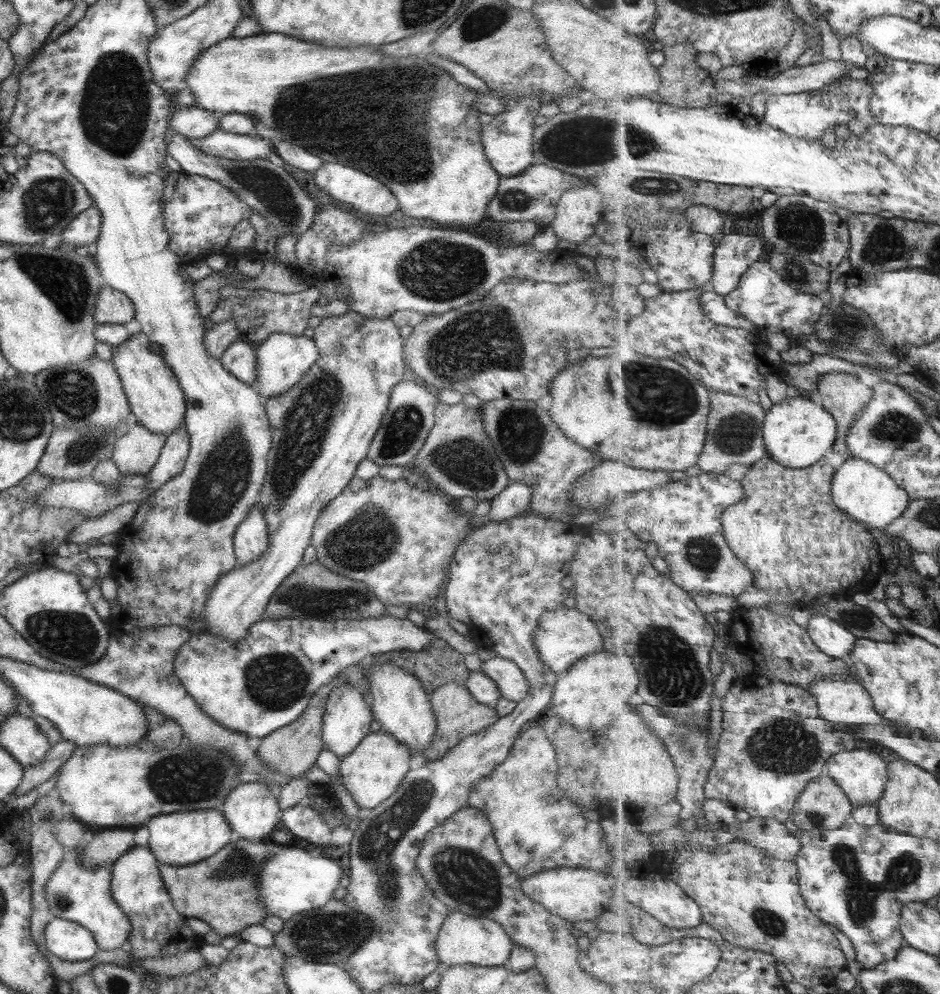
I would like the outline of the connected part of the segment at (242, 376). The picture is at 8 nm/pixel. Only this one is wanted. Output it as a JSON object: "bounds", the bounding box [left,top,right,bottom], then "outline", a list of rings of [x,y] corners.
{"bounds":[218,338,256,385],"outline":[[[237,338],[218,358],[222,367],[243,384],[250,385],[256,379],[254,347]]]}

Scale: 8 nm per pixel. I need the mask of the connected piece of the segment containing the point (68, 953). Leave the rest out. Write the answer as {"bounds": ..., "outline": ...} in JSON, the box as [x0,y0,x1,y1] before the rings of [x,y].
{"bounds":[44,919,98,962],"outline":[[[51,919],[45,925],[44,945],[51,954],[67,962],[87,960],[98,950],[91,932],[63,919]]]}

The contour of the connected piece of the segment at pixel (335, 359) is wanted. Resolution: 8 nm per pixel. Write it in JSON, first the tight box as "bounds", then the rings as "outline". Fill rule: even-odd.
{"bounds":[201,310,405,644],"outline":[[[351,310],[342,315],[335,315],[332,317],[321,318],[318,326],[313,330],[309,331],[311,338],[315,343],[318,350],[317,360],[309,367],[309,370],[298,380],[298,384],[294,384],[287,392],[280,394],[279,396],[274,396],[273,398],[268,398],[266,403],[263,404],[264,411],[266,412],[266,417],[268,420],[269,428],[271,429],[270,434],[270,449],[268,450],[268,455],[266,458],[266,471],[263,479],[263,484],[261,485],[261,490],[258,496],[258,505],[261,507],[261,512],[265,523],[267,524],[267,535],[268,542],[267,548],[261,553],[261,556],[257,557],[257,560],[237,569],[231,570],[229,573],[225,573],[223,576],[219,577],[219,580],[214,584],[213,589],[209,592],[207,600],[205,600],[205,615],[204,629],[201,631],[208,632],[216,638],[220,638],[229,644],[235,644],[238,640],[241,640],[248,631],[248,628],[259,622],[265,614],[264,610],[269,603],[269,598],[273,595],[273,592],[277,589],[280,582],[289,574],[293,573],[293,570],[297,565],[301,563],[304,548],[310,545],[310,535],[312,532],[313,524],[317,520],[317,516],[322,511],[323,508],[333,499],[335,499],[340,492],[347,486],[351,477],[354,476],[354,470],[357,463],[360,460],[366,458],[366,452],[379,428],[382,416],[386,411],[386,406],[388,403],[388,398],[391,392],[391,388],[401,381],[403,372],[405,372],[405,363],[403,362],[403,351],[402,351],[402,338],[399,336],[399,330],[395,327],[394,322],[388,318],[365,318],[356,312]]]}

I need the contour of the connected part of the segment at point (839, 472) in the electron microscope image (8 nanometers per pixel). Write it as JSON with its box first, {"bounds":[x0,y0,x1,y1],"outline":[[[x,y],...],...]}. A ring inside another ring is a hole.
{"bounds":[832,457,912,531],"outline":[[[857,457],[848,458],[836,470],[832,480],[832,497],[836,506],[843,512],[861,523],[882,531],[895,524],[912,502],[908,492],[897,484],[885,469]]]}

